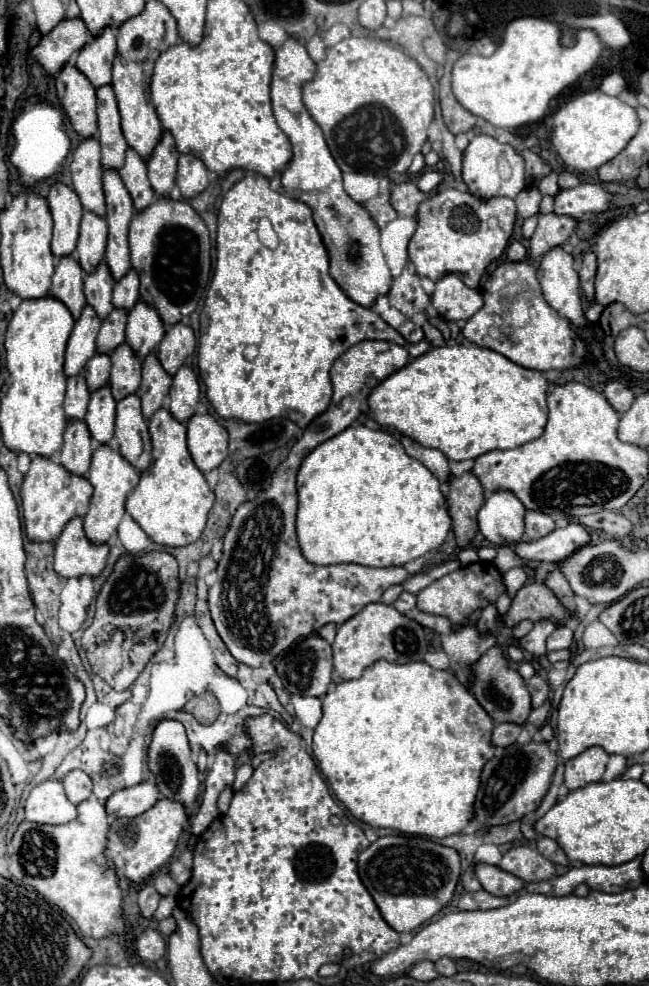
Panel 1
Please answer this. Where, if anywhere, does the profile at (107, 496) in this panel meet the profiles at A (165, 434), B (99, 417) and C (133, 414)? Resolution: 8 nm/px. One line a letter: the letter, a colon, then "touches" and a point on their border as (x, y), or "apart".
A: touches (131, 492)
B: touches (103, 444)
C: touches (127, 460)

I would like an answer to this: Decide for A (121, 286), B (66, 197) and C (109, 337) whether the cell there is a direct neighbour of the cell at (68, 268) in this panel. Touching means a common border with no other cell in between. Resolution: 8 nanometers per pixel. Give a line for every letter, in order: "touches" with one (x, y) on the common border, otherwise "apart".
A: apart
B: touches (64, 256)
C: apart

